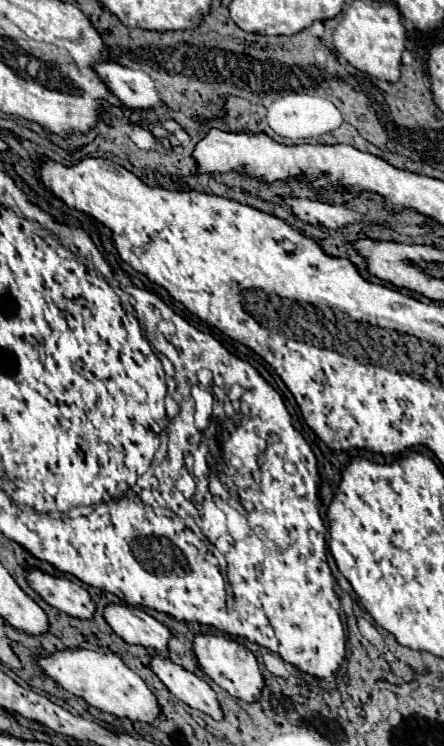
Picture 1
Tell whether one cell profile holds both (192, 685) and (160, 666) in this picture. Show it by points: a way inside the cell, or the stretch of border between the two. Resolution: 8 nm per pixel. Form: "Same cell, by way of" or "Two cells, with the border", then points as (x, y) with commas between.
Same cell, by way of (190, 686), (176, 671)

